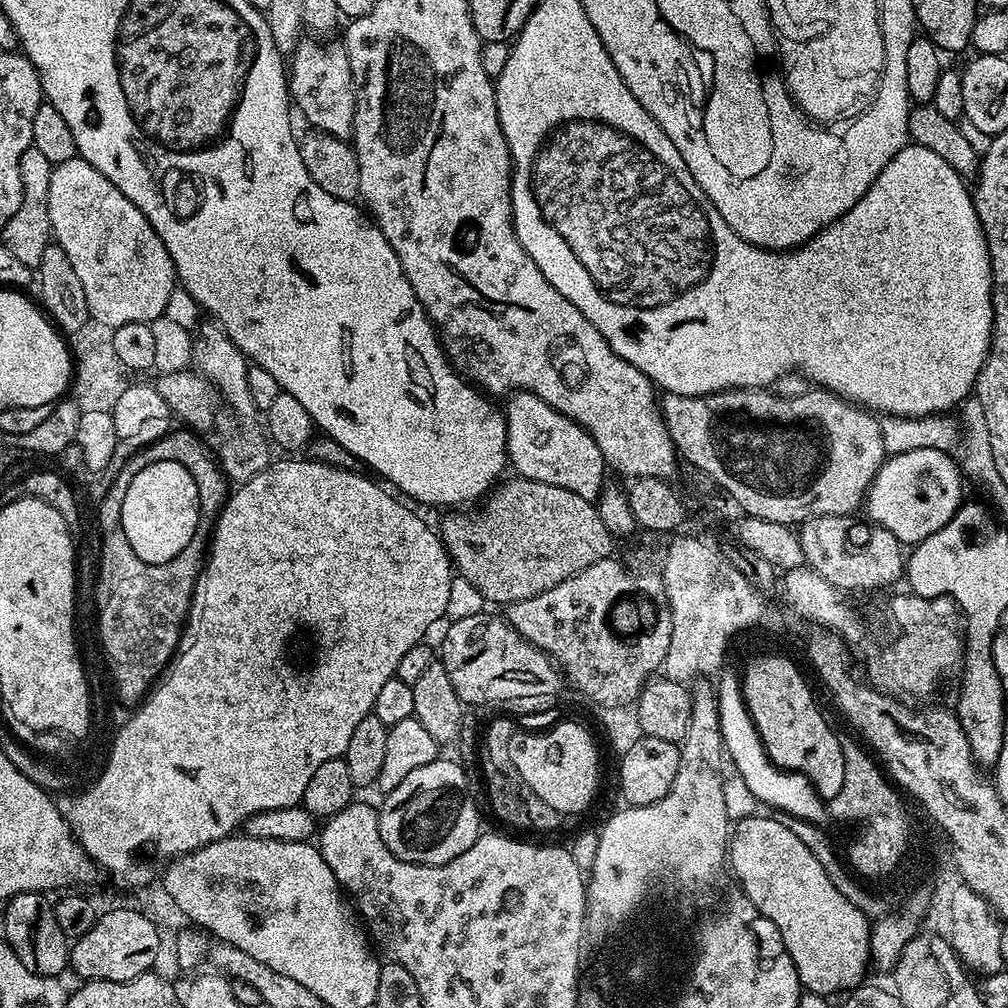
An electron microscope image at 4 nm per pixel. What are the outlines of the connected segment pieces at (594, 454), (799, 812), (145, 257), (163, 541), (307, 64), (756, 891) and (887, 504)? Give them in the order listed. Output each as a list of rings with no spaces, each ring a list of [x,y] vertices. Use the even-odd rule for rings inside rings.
[[[532,392],[511,393],[506,403],[507,450],[511,467],[516,467],[515,471],[527,480],[562,486],[562,490],[574,490],[574,494],[582,498],[599,501],[606,465],[602,450],[598,450],[590,433]]]
[[[724,670],[719,673],[718,679],[720,679],[720,684],[718,680],[714,691],[718,702],[720,729],[727,759],[731,767],[732,764],[736,767],[733,768],[735,775],[740,776],[742,782],[746,782],[746,786],[750,786],[754,798],[761,805],[769,804],[770,807],[777,808],[777,810],[772,809],[777,813],[796,816],[811,824],[823,825],[829,819],[829,813],[825,801],[821,800],[815,786],[801,772],[786,772],[783,768],[778,768],[766,754],[762,738],[750,718],[744,701],[741,677],[737,673],[735,676],[734,673]]]
[[[79,155],[70,158],[70,162],[55,165],[50,174],[50,226],[53,241],[66,252],[82,282],[82,290],[86,290],[93,321],[110,328],[126,326],[126,322],[151,324],[169,311],[168,303],[172,300],[172,291],[177,291],[178,281],[176,267],[162,238],[158,238],[146,214],[142,214],[142,210],[138,210],[138,206],[110,182],[110,178],[94,170],[94,166],[81,160]]]
[[[159,460],[134,474],[122,501],[122,530],[126,530],[126,538],[142,562],[165,564],[176,560],[194,538],[199,521],[198,486],[179,460]]]
[[[301,42],[290,58],[290,75],[288,90],[295,107],[312,123],[311,127],[318,132],[325,132],[334,138],[347,141],[352,134],[354,126],[354,110],[356,109],[356,89],[358,85],[352,79],[352,68],[348,65],[348,53],[343,43],[328,44],[323,48],[320,44]]]
[[[757,814],[735,821],[728,841],[727,863],[730,868],[732,864],[732,872],[741,884],[737,885],[750,903],[772,923],[773,929],[778,933],[779,943],[784,945],[798,970],[801,985],[807,991],[816,992],[825,998],[832,998],[835,992],[847,993],[865,979],[864,971],[870,968],[869,917],[858,906],[854,906],[854,902],[838,894],[830,878],[826,878],[826,870],[822,870],[822,862],[818,862],[818,858],[810,854],[810,846],[806,846],[806,842],[801,842],[793,832],[786,830],[783,819],[772,816]]]
[[[910,450],[889,455],[878,470],[866,497],[867,519],[890,530],[901,545],[915,546],[942,530],[965,503],[965,477],[959,464],[942,450]]]

